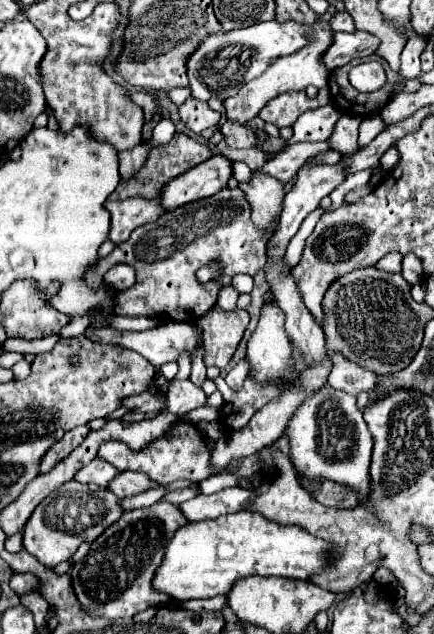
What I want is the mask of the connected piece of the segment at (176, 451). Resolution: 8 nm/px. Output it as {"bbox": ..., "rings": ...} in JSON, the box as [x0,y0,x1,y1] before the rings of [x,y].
{"bbox":[99,421,215,487],"rings":[[[179,421],[161,439],[157,439],[155,443],[151,443],[149,447],[145,447],[139,453],[131,451],[125,443],[107,441],[99,449],[99,457],[103,457],[105,461],[109,461],[113,467],[117,467],[121,471],[143,471],[145,475],[149,475],[151,481],[155,481],[161,487],[167,487],[179,479],[199,483],[215,473],[215,469],[209,465],[211,449],[207,449],[201,431],[187,421]]]}

